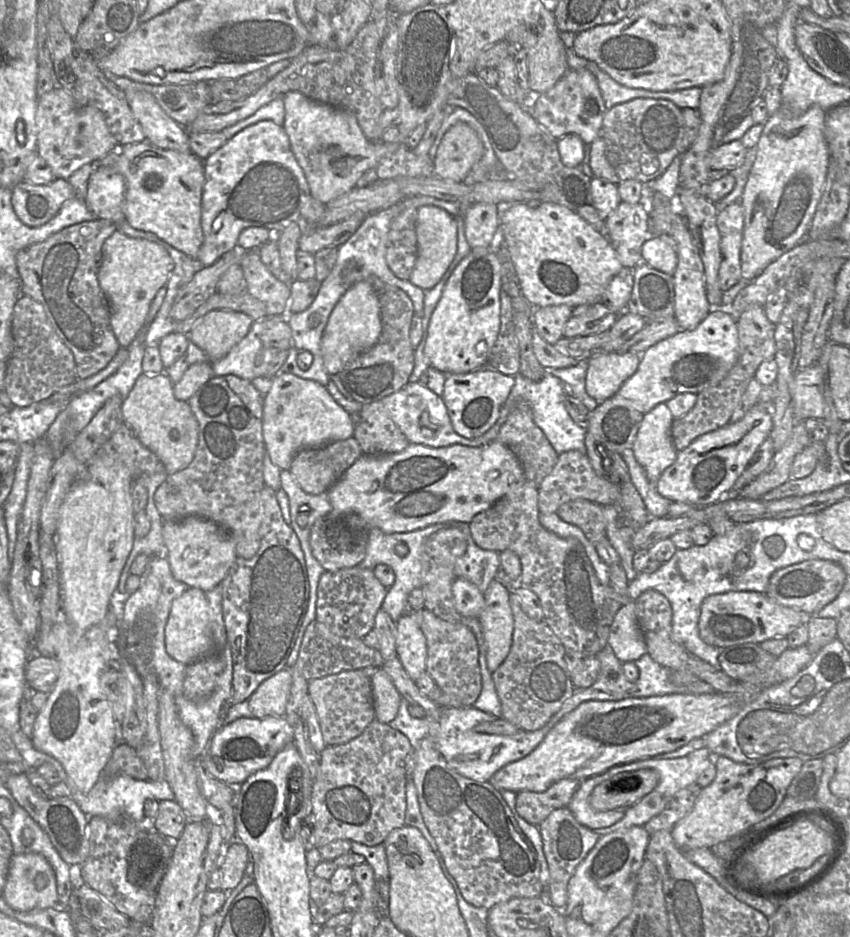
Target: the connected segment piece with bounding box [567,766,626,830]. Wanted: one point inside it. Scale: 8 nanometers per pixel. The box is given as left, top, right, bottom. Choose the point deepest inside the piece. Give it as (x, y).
(579, 805)

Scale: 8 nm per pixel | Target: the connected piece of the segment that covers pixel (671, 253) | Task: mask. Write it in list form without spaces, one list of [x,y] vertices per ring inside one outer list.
[[[654,235],[642,246],[642,262],[668,275],[673,275],[678,256],[673,240],[666,235]]]

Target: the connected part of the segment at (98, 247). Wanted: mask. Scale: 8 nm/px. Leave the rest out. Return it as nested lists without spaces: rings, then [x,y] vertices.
[[[104,219],[82,222],[64,228],[16,255],[21,295],[27,295],[43,306],[54,331],[73,354],[77,379],[88,378],[104,369],[121,348],[111,328],[108,301],[98,281],[104,242],[116,229],[118,225]]]

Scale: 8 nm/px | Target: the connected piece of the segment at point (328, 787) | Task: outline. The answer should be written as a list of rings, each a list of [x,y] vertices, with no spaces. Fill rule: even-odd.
[[[374,719],[368,727],[357,738],[345,743],[335,746],[327,746],[319,754],[319,769],[315,778],[312,789],[312,814],[314,817],[314,832],[313,844],[316,848],[320,848],[335,840],[348,840],[358,842],[366,846],[376,846],[382,844],[388,834],[394,829],[400,828],[405,825],[406,816],[406,770],[409,756],[413,752],[413,747],[408,738],[401,732],[393,729],[388,724],[384,724]]]

